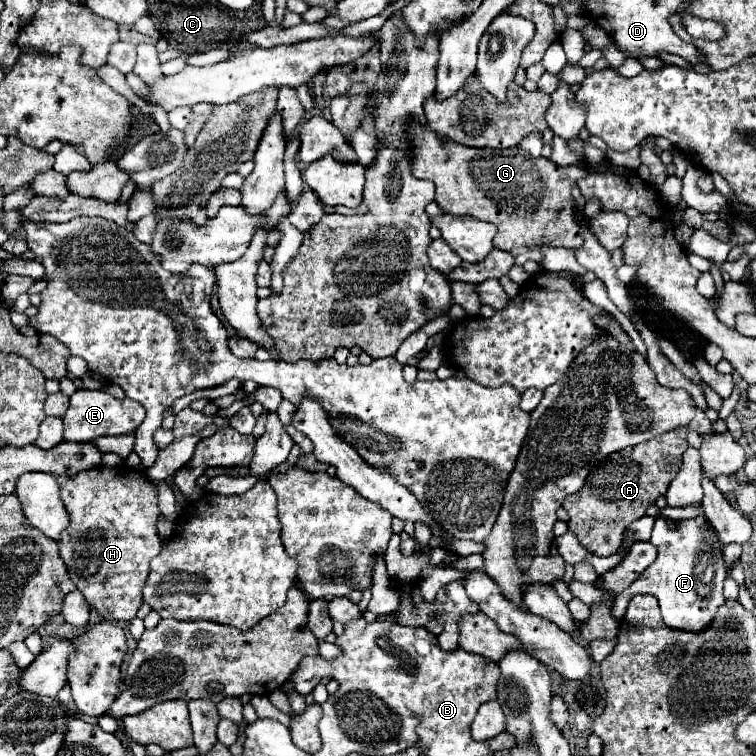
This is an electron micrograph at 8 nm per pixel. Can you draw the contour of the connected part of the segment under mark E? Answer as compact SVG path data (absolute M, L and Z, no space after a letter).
M76 390L74 396L70 396L70 408L66 412L64 420L64 440L66 442L90 442L98 436L120 436L120 434L132 434L138 430L144 418L142 406L130 398L114 398L108 392L102 390Z

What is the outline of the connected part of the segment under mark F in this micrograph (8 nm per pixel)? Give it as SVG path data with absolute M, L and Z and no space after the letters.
M658 518L650 538L650 542L658 548L658 558L622 594L618 594L612 614L620 620L622 614L626 614L628 602L634 594L652 594L660 602L662 618L668 628L684 632L708 630L716 618L718 608L726 602L722 594L726 570L722 562L722 542L718 540L716 532L706 526L706 518L694 518L678 522L678 530L670 530L668 524Z

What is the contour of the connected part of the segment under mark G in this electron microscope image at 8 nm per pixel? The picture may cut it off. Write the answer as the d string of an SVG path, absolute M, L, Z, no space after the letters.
M418 120L408 124L408 138L412 142L410 162L416 178L426 178L436 184L436 204L446 214L454 216L472 216L484 222L492 222L498 228L496 248L512 250L514 246L560 246L578 250L584 244L580 226L574 218L574 200L572 186L574 182L586 176L586 170L580 165L558 166L548 158L532 158L522 148L468 148L458 146L456 142L440 140L428 126L422 126Z

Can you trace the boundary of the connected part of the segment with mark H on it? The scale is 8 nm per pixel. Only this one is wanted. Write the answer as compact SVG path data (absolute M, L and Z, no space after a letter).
M100 466L100 468L94 468L94 470L86 470L86 472L80 472L76 474L72 480L68 480L62 488L60 488L60 498L64 502L64 508L70 516L70 526L62 532L62 538L58 540L58 552L68 568L68 574L70 574L70 580L76 584L76 588L82 592L82 596L86 598L86 602L90 606L96 606L96 612L100 616L104 616L106 620L132 620L136 618L136 612L138 608L142 606L142 588L146 584L146 578L148 578L148 572L150 572L150 560L162 550L162 540L156 532L156 522L158 522L158 516L160 516L160 510L158 510L158 494L154 490L154 484L136 468L128 468L128 466L118 466L116 470L114 468L106 468L106 466Z

